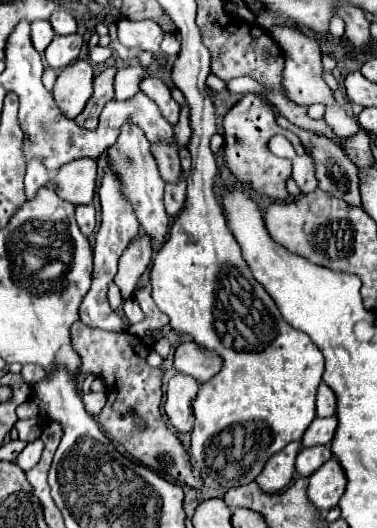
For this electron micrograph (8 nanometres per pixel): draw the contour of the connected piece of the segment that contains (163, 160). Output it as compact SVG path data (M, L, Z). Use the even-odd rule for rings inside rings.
M154 144L152 154L156 158L160 178L164 182L180 182L182 168L180 168L180 160L178 160L178 148L168 146L168 144Z

